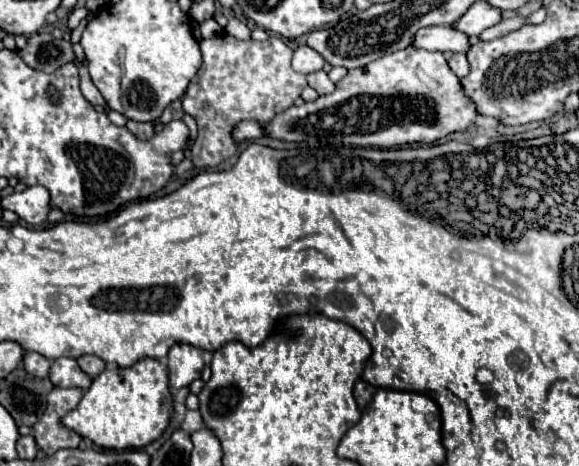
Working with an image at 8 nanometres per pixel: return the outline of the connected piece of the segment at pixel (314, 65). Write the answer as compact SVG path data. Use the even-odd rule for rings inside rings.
M301 45L293 55L293 69L297 73L307 75L307 73L313 73L313 71L321 71L323 65L325 65L325 59L307 45Z

